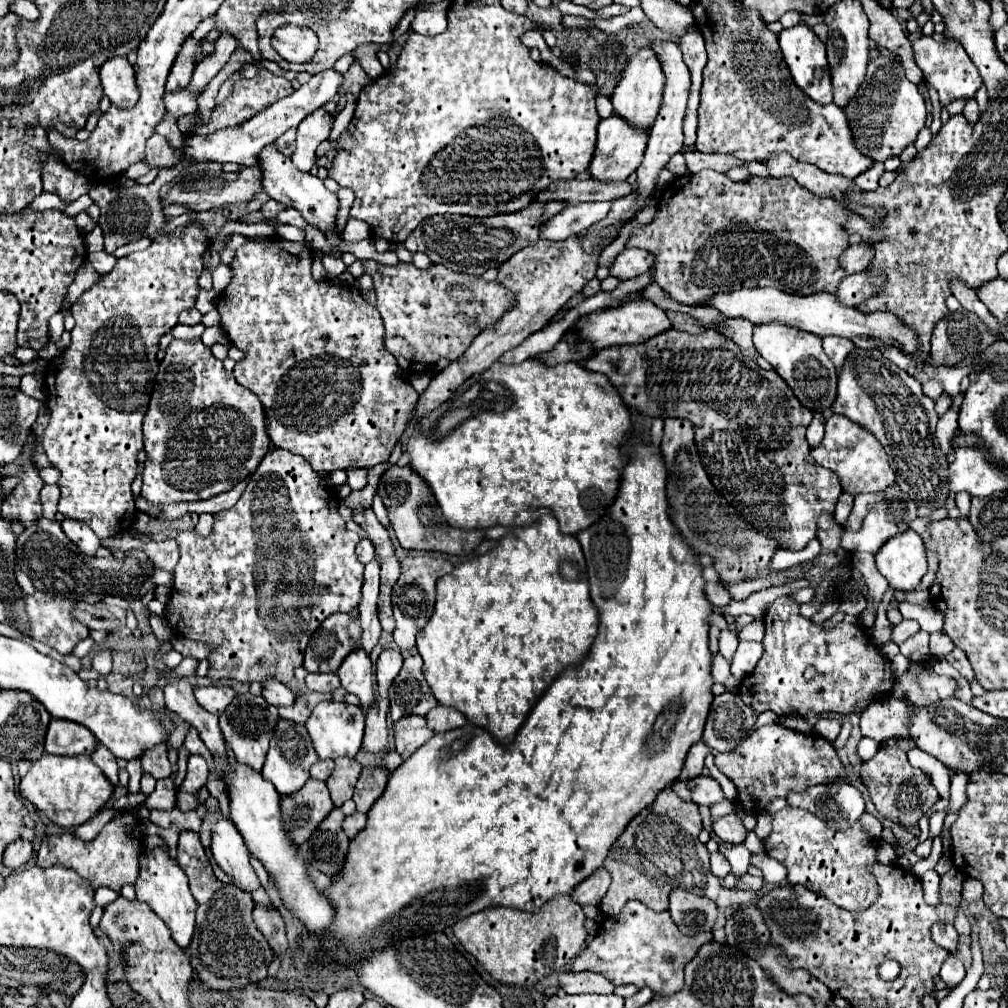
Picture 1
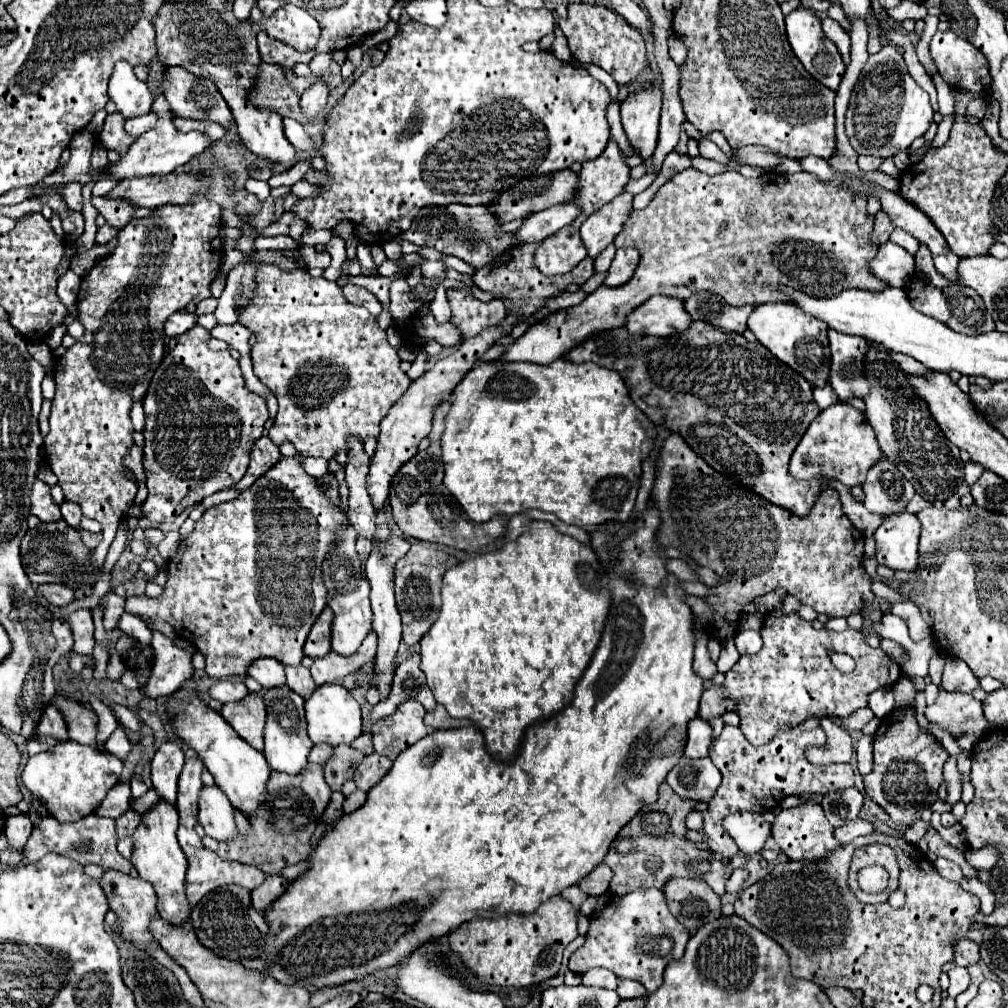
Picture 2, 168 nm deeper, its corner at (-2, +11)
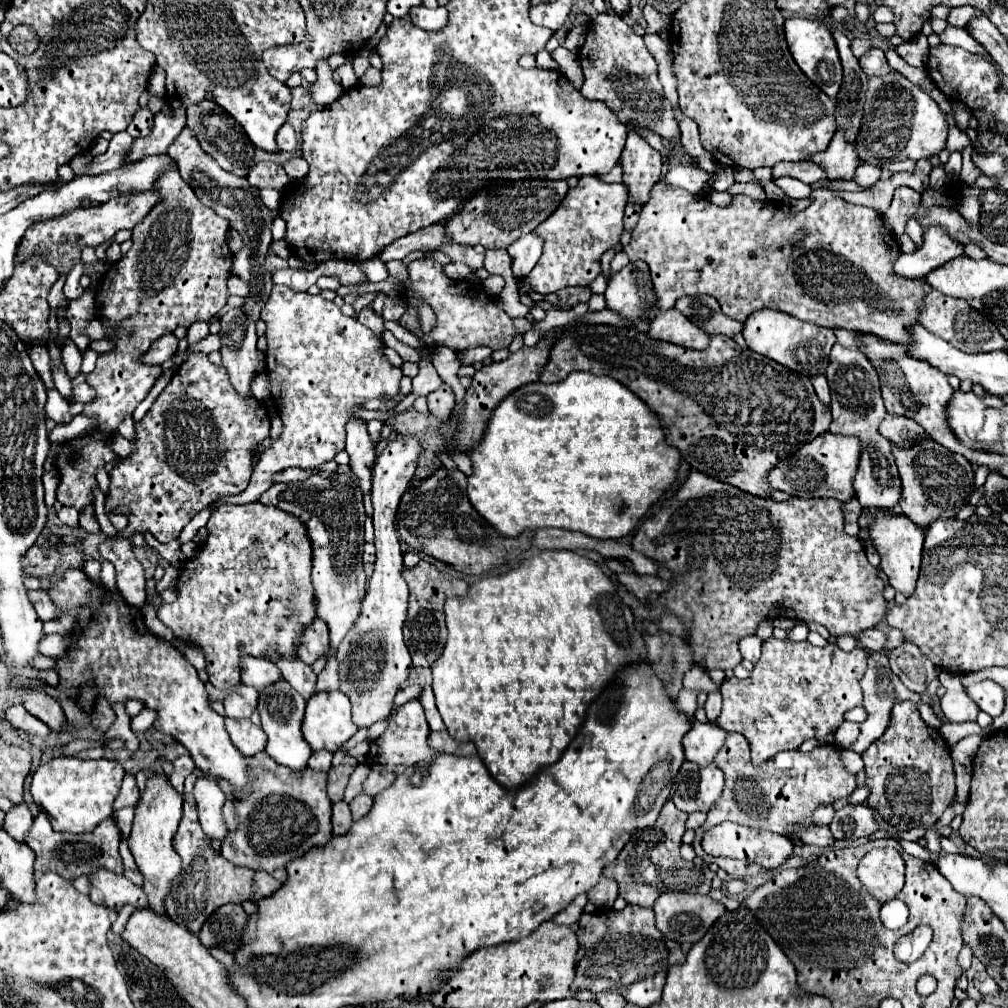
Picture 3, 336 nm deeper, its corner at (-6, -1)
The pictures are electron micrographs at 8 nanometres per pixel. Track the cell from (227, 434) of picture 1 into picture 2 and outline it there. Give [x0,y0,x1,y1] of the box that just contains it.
[142,324,268,524]

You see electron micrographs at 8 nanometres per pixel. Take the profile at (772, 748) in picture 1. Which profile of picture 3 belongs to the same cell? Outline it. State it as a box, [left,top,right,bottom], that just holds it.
[692,732,856,878]

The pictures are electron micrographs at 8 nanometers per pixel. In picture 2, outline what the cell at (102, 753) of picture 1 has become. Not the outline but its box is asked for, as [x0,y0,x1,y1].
[50,694,98,746]

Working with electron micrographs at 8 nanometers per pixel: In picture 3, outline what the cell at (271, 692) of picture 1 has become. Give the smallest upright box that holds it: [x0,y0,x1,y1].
[242,656,282,692]

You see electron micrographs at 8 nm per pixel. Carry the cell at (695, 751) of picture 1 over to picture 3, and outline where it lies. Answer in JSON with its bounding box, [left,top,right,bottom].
[682,722,726,768]

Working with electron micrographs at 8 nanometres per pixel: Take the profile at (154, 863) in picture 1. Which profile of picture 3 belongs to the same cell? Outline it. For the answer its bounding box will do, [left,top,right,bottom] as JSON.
[128,776,182,916]

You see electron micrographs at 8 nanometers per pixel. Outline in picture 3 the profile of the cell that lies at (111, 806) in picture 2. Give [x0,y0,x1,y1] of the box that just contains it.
[114,774,140,812]

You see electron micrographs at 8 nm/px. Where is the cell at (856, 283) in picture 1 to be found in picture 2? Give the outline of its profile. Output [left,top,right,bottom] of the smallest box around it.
[870,244,914,288]

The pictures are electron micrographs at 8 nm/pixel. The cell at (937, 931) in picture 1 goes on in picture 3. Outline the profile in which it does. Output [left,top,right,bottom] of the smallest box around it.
[974,972,998,996]

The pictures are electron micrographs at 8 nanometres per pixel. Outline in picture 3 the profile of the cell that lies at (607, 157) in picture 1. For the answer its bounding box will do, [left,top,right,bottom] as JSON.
[528,176,628,296]

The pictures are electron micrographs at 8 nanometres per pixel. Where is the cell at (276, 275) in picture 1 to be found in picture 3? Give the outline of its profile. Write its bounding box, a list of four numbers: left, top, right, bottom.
[216,286,402,506]

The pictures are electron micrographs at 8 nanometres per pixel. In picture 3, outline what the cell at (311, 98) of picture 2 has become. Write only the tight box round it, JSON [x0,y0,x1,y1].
[310,62,344,108]

